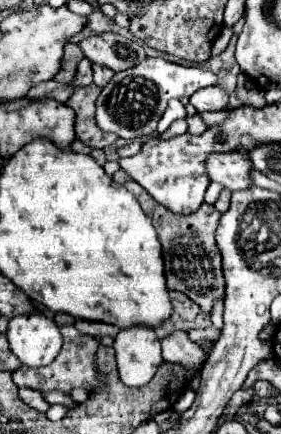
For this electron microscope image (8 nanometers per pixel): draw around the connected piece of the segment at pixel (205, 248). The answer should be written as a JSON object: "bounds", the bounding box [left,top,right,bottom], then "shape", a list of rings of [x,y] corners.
{"bounds":[114,169,226,313],"shape":[[[118,169],[114,173],[114,181],[124,185],[134,197],[138,199],[142,211],[152,219],[152,225],[158,233],[158,239],[162,243],[162,255],[164,255],[164,273],[168,281],[168,289],[182,291],[188,295],[204,313],[210,313],[216,301],[224,301],[226,289],[224,289],[224,271],[222,271],[222,259],[220,251],[214,241],[214,231],[218,225],[220,211],[214,205],[202,203],[198,211],[190,215],[176,215],[170,213],[170,209],[158,205],[136,181],[128,177],[126,171]]]}

